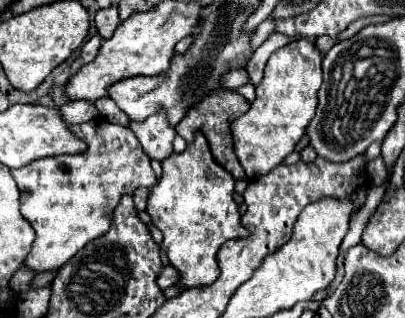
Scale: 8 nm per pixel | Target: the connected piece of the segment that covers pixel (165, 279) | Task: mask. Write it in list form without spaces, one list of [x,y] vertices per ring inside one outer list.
[[[172,265],[164,267],[164,271],[158,277],[158,285],[162,289],[168,289],[172,285],[178,285],[178,281],[180,281],[180,271],[176,271],[176,267],[172,267]]]

